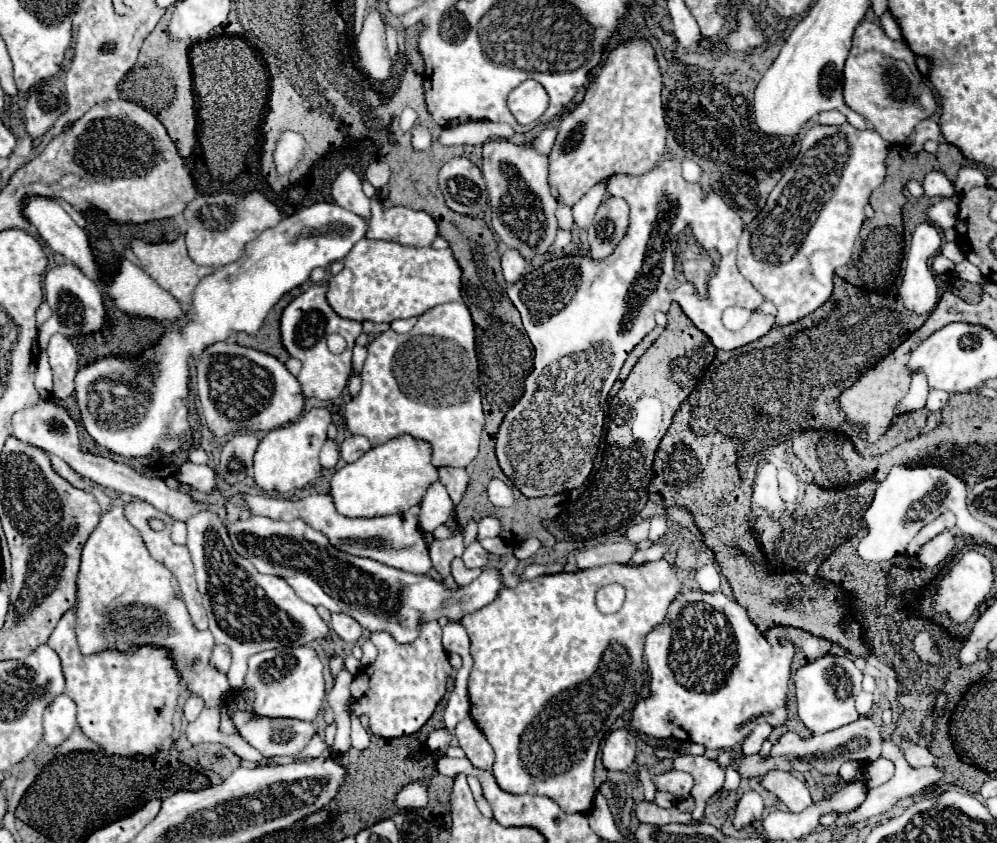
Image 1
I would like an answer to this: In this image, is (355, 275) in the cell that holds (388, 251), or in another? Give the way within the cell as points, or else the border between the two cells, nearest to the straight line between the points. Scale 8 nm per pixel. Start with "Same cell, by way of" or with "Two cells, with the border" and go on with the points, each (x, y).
Same cell, by way of (375, 253), (372, 265)

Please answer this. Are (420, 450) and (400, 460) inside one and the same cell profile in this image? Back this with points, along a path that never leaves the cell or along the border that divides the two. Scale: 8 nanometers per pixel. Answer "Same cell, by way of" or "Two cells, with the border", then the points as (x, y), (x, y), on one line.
Same cell, by way of (410, 456)

